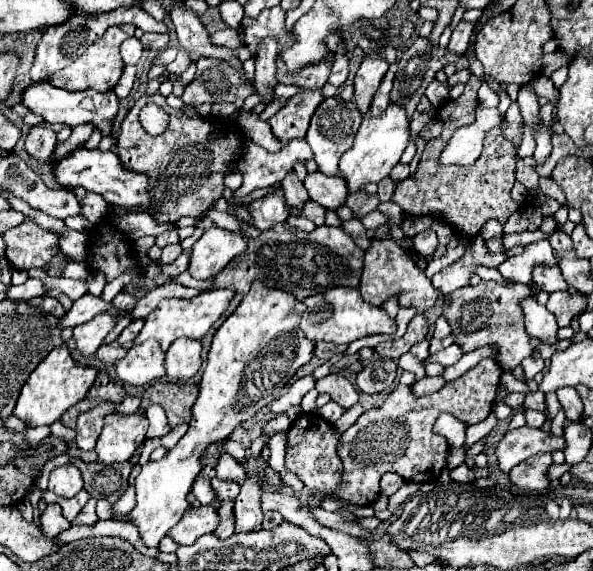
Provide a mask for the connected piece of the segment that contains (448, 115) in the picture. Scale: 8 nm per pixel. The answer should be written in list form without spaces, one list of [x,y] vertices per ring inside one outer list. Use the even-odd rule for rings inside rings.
[[[471,78],[465,84],[465,92],[457,100],[447,100],[437,110],[439,120],[443,122],[441,136],[425,144],[417,172],[405,178],[403,182],[397,182],[395,192],[391,196],[391,200],[399,204],[407,216],[433,214],[443,222],[447,222],[449,226],[453,226],[461,238],[475,238],[489,218],[497,218],[499,222],[505,222],[515,210],[519,210],[519,204],[515,204],[509,196],[509,190],[513,188],[513,182],[515,182],[515,166],[519,156],[515,146],[503,138],[499,128],[493,128],[485,136],[483,152],[475,164],[459,166],[459,168],[457,166],[437,168],[437,152],[447,144],[455,128],[473,124],[475,108],[477,108],[477,90],[479,90],[479,80]]]

